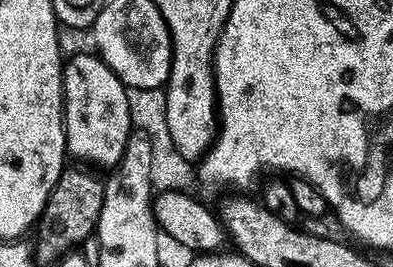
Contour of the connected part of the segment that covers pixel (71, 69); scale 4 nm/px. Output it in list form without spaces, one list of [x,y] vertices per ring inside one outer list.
[[[98,53],[75,54],[63,64],[63,127],[67,137],[67,152],[73,159],[80,158],[80,163],[114,168],[119,165],[123,153],[131,139],[133,127],[130,120],[129,103],[126,100],[127,87],[118,75],[102,61]]]

